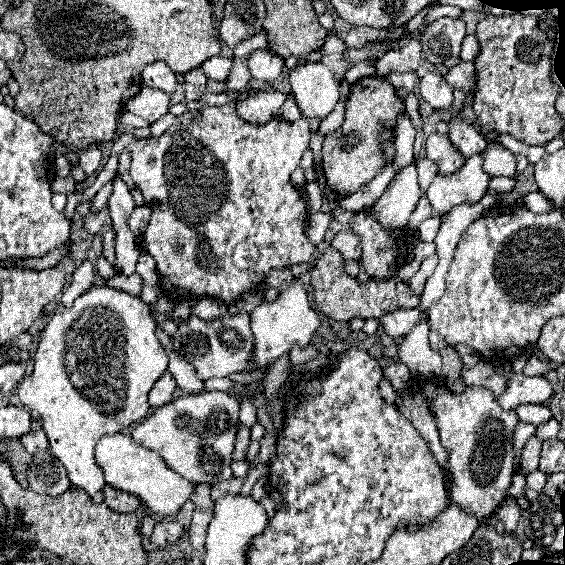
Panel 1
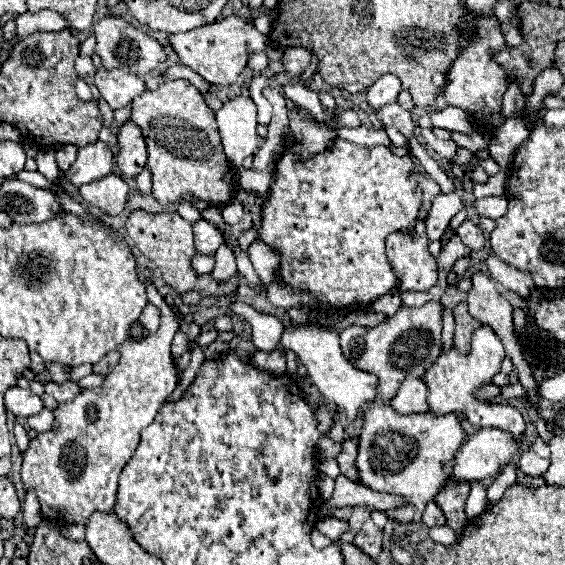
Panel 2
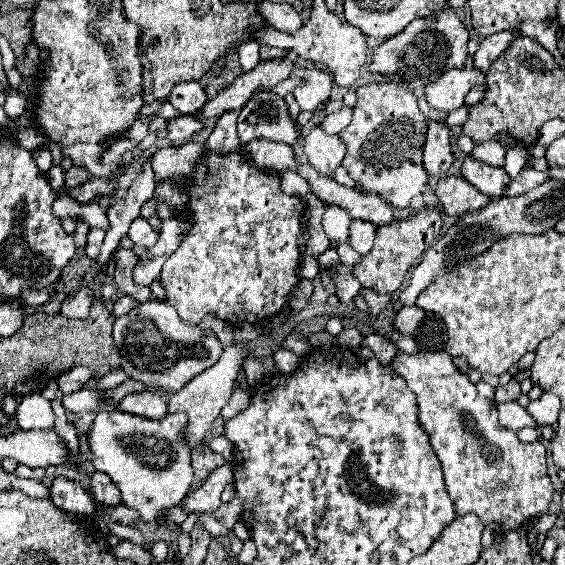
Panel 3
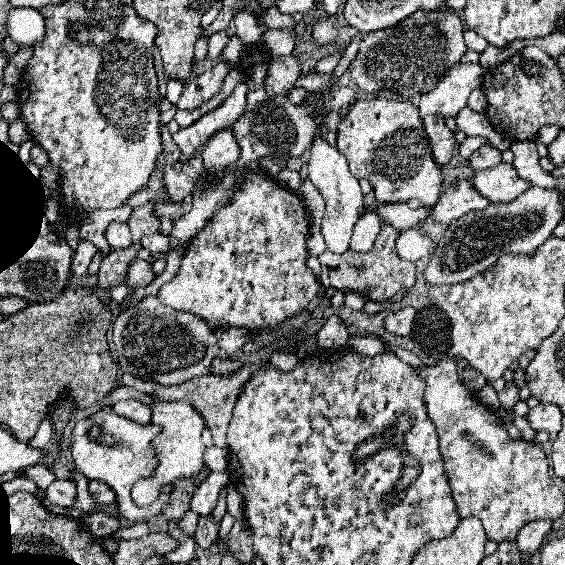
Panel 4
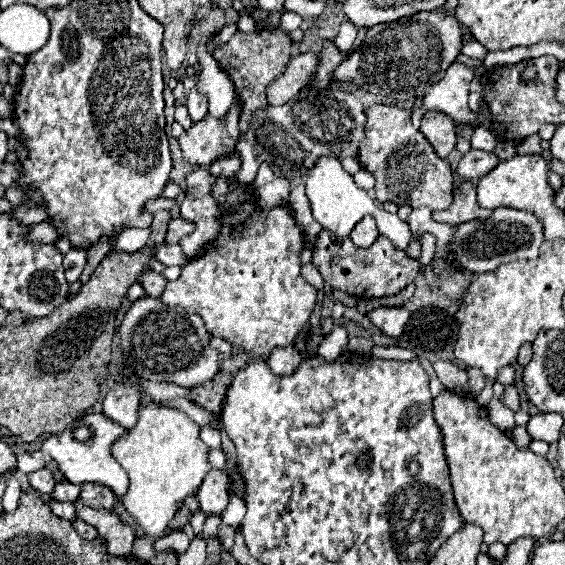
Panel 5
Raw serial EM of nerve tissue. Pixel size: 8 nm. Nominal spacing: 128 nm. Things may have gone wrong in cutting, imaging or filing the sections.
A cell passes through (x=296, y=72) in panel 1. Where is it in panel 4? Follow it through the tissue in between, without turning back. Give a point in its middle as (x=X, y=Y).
(x=328, y=169)

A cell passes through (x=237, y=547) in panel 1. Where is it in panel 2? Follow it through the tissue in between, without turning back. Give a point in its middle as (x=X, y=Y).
(x=332, y=529)

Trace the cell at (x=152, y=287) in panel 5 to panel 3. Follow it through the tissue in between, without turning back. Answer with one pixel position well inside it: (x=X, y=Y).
(x=125, y=260)

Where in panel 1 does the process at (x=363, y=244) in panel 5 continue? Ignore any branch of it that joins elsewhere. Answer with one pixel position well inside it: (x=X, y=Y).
(x=346, y=242)

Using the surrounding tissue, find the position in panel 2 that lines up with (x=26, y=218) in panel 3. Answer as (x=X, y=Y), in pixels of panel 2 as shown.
(x=538, y=218)

